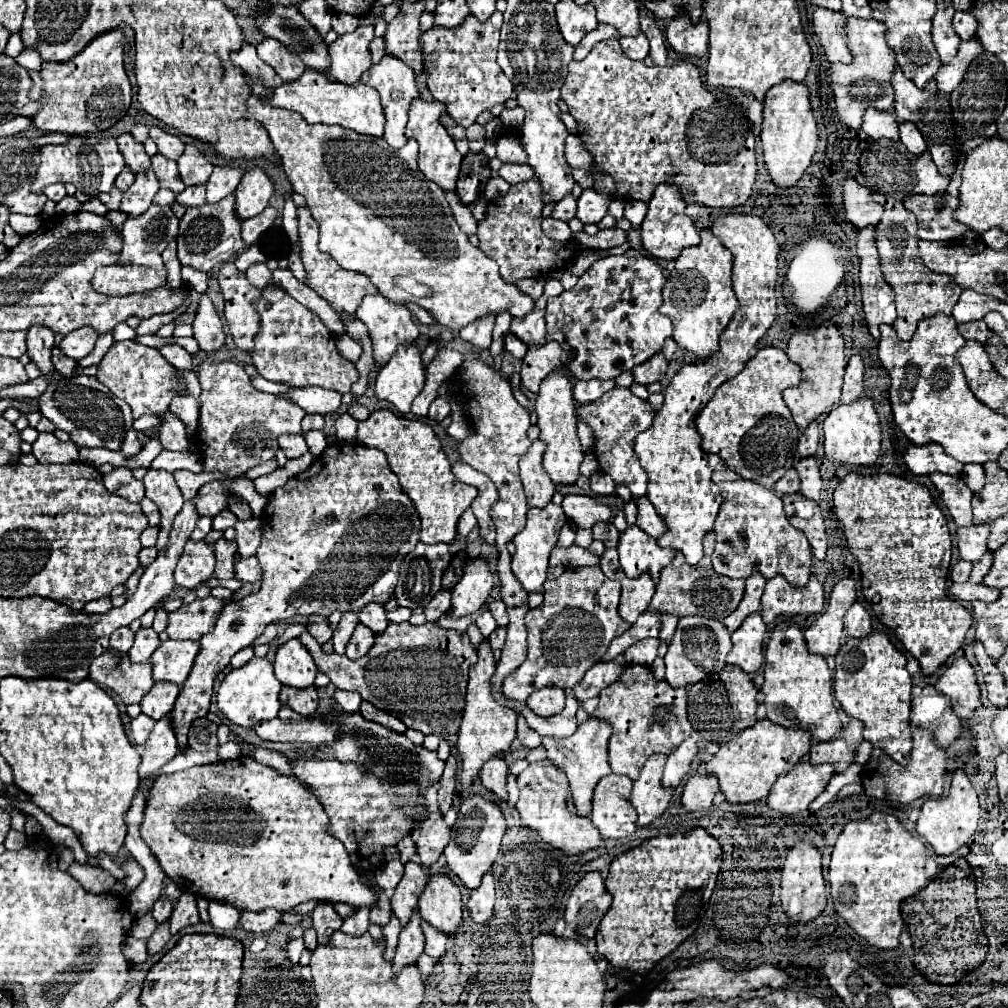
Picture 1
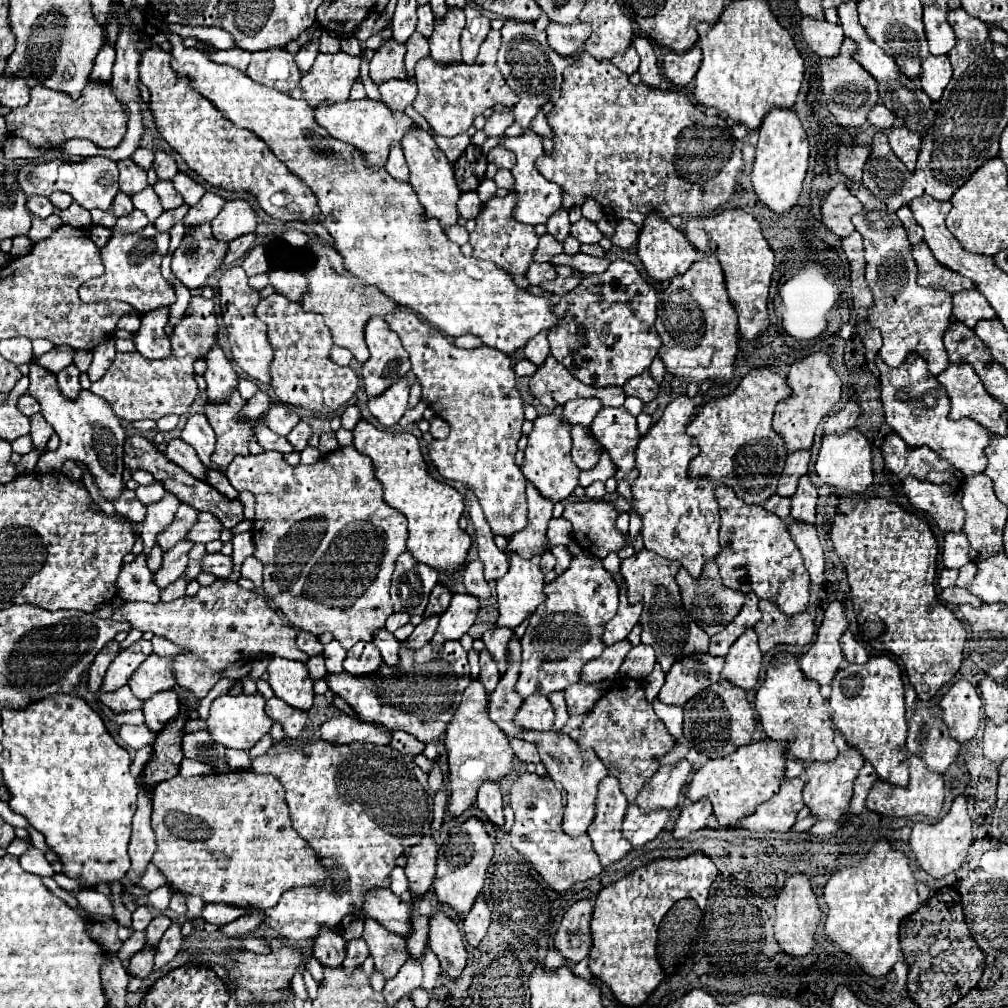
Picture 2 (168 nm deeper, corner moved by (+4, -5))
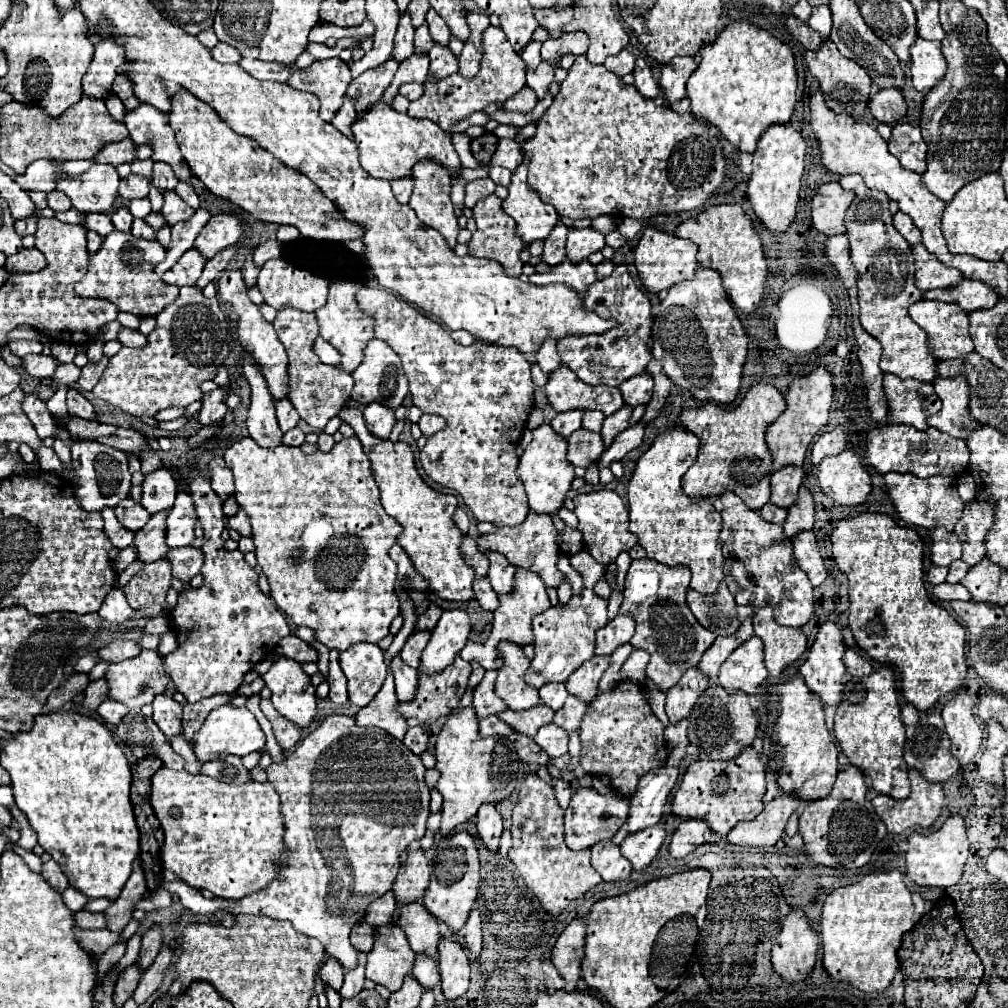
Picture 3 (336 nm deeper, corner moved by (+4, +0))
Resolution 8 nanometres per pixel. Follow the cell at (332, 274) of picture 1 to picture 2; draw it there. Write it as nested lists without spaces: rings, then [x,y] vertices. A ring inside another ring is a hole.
[[[308,242],[308,248],[316,256],[316,264],[304,272],[304,276],[310,284],[310,296],[306,296],[306,300],[302,300],[302,306],[306,310],[322,314],[326,320],[326,326],[330,328],[334,344],[348,348],[352,352],[352,356],[360,364],[364,364],[370,356],[368,346],[364,342],[364,328],[366,328],[368,320],[372,316],[386,316],[386,312],[390,312],[390,308],[396,308],[396,304],[388,296],[384,296],[378,288],[362,286],[344,268],[344,260],[338,252],[334,252],[334,248],[324,248],[318,242]]]

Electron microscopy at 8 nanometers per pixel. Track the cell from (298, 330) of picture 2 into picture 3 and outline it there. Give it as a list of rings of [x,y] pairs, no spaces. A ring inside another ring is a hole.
[[[282,307],[272,325],[288,353],[288,399],[310,427],[324,429],[326,423],[350,401],[350,391],[354,387],[352,373],[342,371],[336,365],[324,365],[314,353],[314,341],[320,333],[314,313]]]

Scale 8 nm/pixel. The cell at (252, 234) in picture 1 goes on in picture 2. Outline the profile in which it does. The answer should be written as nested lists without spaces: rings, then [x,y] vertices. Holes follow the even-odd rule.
[[[250,234],[250,236],[240,236],[238,240],[232,240],[230,244],[228,244],[228,252],[226,252],[226,256],[224,256],[224,266],[228,266],[228,264],[232,264],[232,262],[236,262],[236,260],[240,260],[250,248],[252,248],[252,244],[254,244],[254,240],[256,240],[256,236],[254,234]]]

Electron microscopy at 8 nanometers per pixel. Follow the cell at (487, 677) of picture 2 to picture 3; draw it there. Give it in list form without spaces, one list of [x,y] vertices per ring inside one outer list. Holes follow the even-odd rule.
[[[486,671],[484,679],[474,689],[474,709],[478,717],[496,715],[508,709],[506,703],[494,695],[494,679],[496,679],[496,671]]]

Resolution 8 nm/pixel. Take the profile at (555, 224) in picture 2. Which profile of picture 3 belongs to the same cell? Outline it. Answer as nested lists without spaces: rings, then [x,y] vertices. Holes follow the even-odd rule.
[[[558,219],[554,231],[552,231],[552,233],[548,235],[548,239],[544,241],[544,253],[542,253],[544,263],[548,263],[548,265],[558,265],[558,263],[564,261],[564,257],[566,257],[566,247],[564,247],[564,243],[566,243],[566,233],[568,233],[568,227]]]

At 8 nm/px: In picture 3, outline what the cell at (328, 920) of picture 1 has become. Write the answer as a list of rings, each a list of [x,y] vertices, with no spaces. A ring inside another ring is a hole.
[[[326,957],[326,963],[322,963],[320,967],[320,977],[326,985],[330,985],[332,989],[340,989],[342,987],[342,981],[344,981],[344,967],[340,965],[338,959],[334,957]]]

